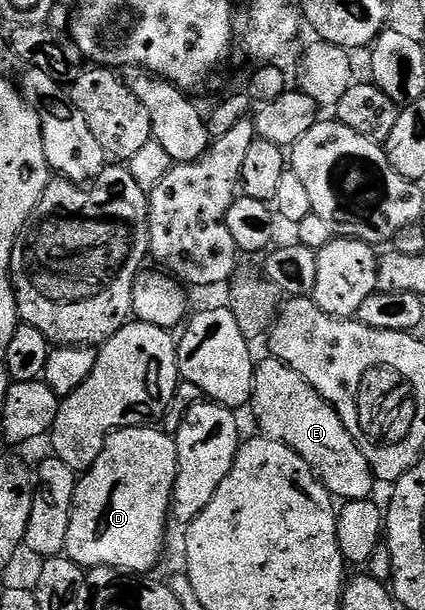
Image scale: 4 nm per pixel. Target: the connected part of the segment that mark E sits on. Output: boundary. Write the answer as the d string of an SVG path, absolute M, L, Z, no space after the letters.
M267 360L256 365L256 378L252 381L250 410L260 424L259 432L271 441L281 441L296 452L312 468L316 478L327 487L333 498L369 500L373 496L372 488L377 488L378 482L366 463L366 455L362 455L334 407L323 401L314 387L302 379L302 375L278 360Z

